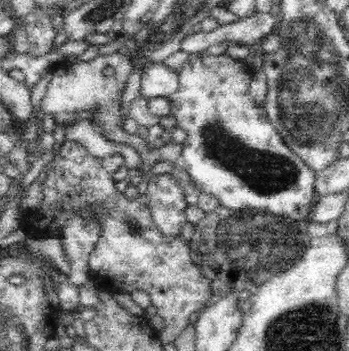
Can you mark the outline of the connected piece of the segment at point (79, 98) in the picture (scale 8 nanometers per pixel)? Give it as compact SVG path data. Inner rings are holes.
M117 51L108 55L96 55L95 58L87 62L70 63L65 61L63 64L53 66L51 72L53 72L53 76L46 86L46 94L40 100L42 111L47 114L55 114L61 119L84 119L91 120L92 123L100 122L104 126L94 126L94 130L98 134L102 134L104 138L112 140L114 144L130 146L132 150L136 150L142 159L141 167L144 170L148 170L156 160L179 159L180 144L163 141L162 144L154 146L148 140L148 135L142 136L138 130L134 130L134 134L130 130L126 130L124 120L122 120L122 102L124 102L124 92L126 92L126 85L131 75L131 63L124 55ZM104 68L113 68L115 75L112 78L106 78L102 73Z

